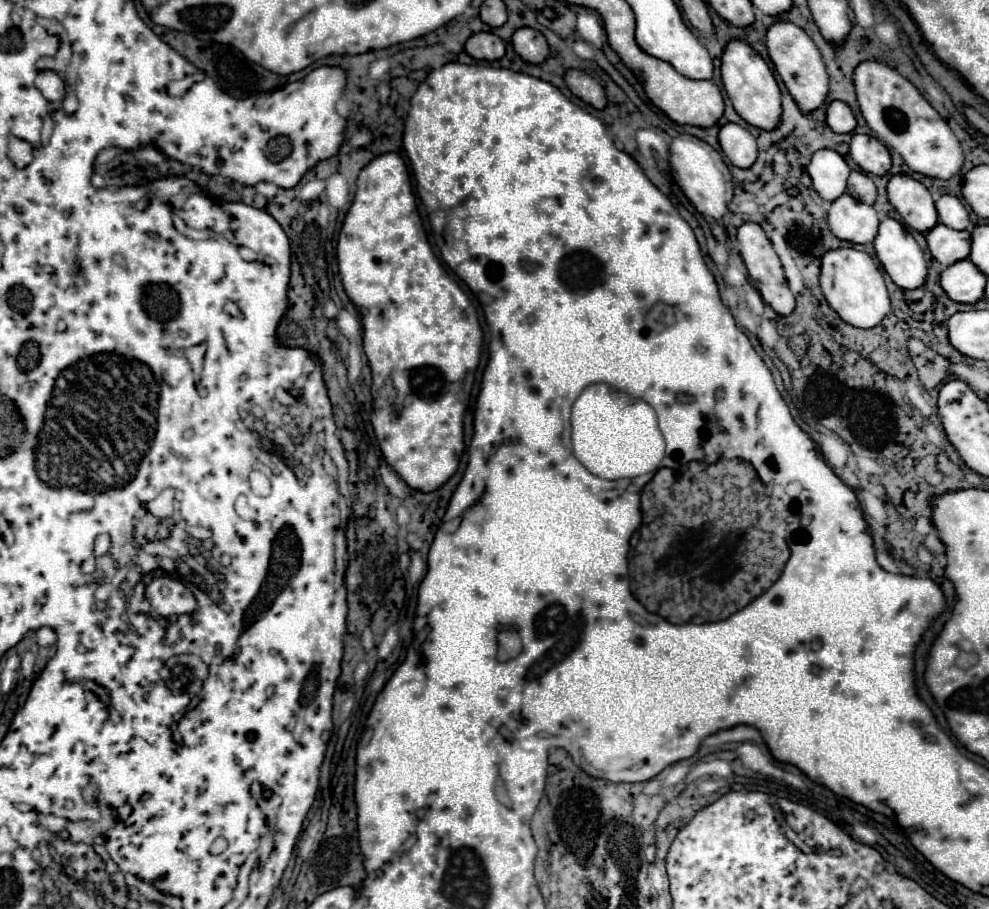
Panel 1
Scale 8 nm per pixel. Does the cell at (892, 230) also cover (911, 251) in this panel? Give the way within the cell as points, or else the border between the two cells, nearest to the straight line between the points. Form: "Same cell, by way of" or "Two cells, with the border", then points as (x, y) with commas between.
Same cell, by way of (898, 243)

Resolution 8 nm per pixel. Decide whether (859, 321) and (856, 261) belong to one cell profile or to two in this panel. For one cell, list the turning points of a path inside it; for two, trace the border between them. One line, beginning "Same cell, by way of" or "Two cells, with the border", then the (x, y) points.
Same cell, by way of (855, 291)

